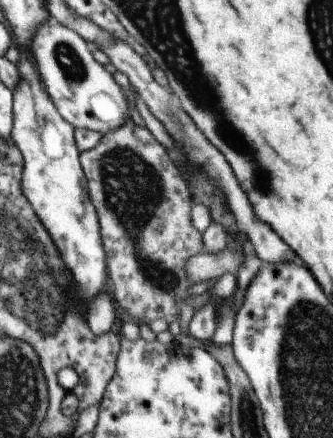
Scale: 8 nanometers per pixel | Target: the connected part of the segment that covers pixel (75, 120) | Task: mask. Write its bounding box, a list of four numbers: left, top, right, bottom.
[32,18,131,135]

